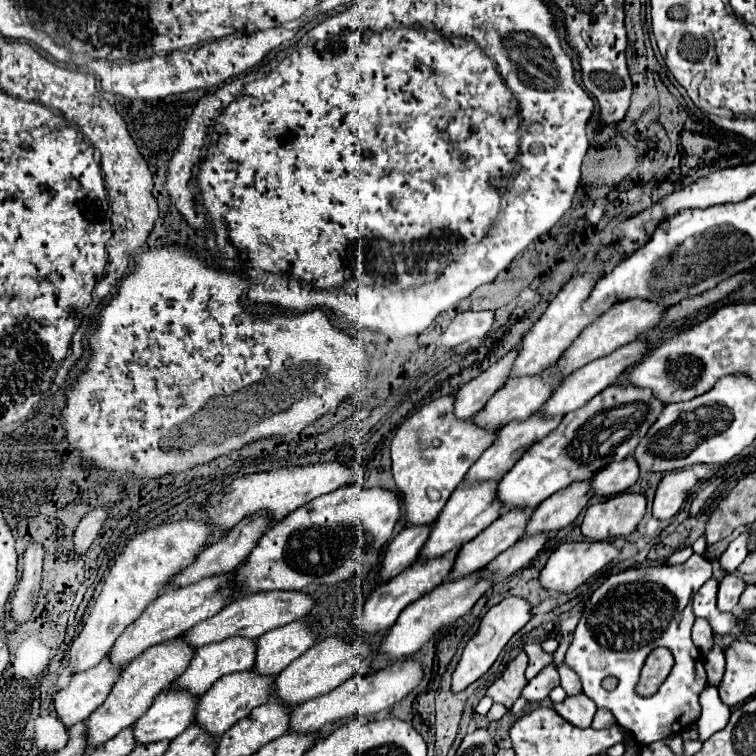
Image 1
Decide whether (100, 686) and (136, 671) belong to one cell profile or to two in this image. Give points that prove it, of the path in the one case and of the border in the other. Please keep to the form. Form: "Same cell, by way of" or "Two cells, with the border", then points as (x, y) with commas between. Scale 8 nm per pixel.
Two cells, with the border (85, 721), (107, 699), (122, 671)

